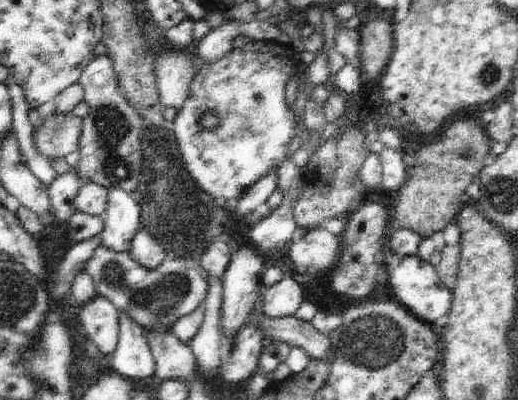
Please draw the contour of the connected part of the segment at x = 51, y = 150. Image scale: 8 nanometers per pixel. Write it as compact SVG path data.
M49 108L43 114L43 124L39 130L35 130L35 144L37 150L43 156L49 156L51 160L57 156L69 156L79 150L77 140L81 138L83 120L69 114L53 114Z

